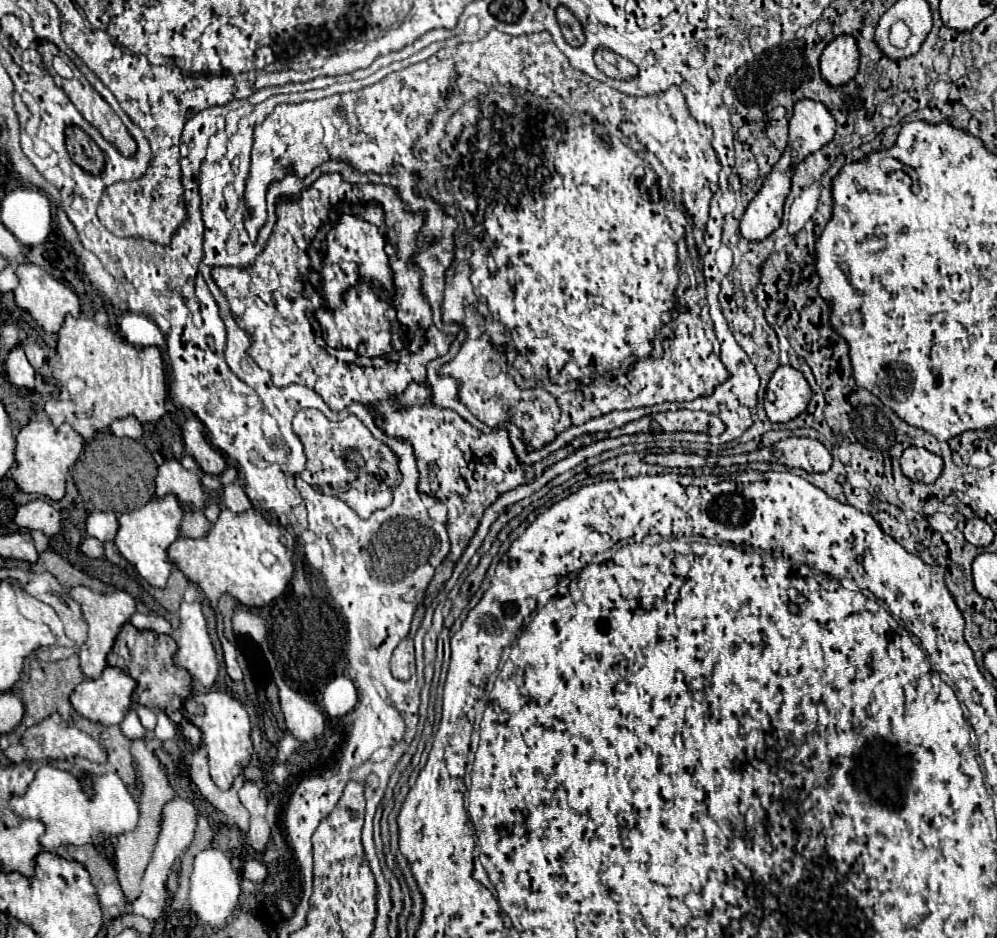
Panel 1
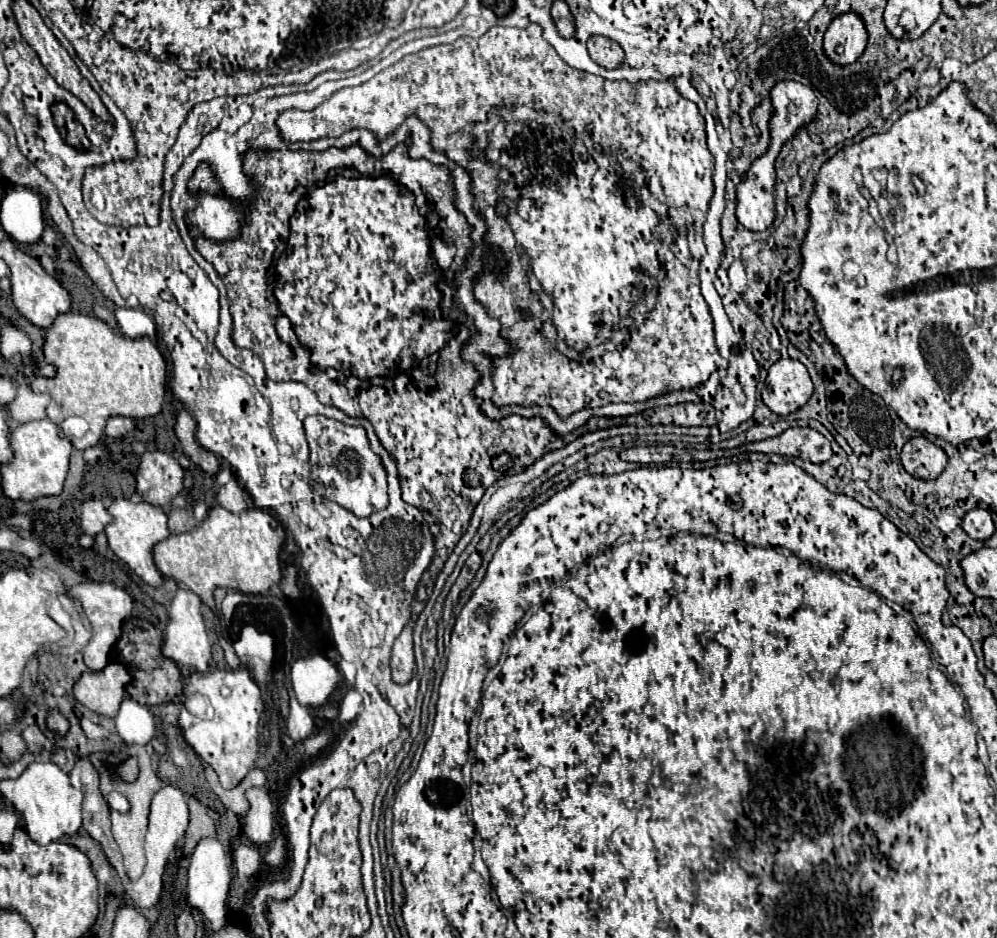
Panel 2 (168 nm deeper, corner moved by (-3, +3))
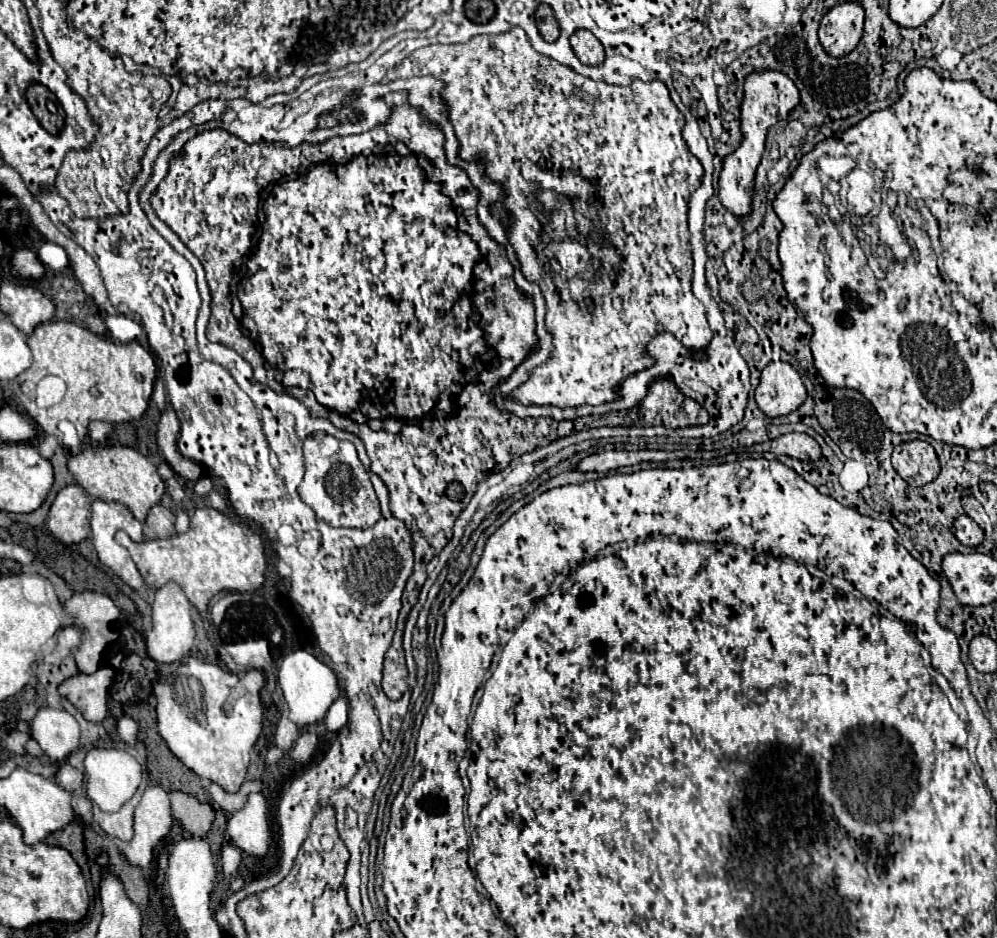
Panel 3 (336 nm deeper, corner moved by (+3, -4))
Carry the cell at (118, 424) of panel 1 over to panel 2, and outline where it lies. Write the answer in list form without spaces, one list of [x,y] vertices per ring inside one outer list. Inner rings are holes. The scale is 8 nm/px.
[[[111,417],[105,425],[105,433],[111,439],[121,439],[123,435],[127,435],[133,429],[135,429],[135,423],[129,417]]]

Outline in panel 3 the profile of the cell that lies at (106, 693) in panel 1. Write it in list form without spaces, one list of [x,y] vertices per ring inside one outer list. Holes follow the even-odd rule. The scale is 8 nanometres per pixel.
[[[99,668],[95,674],[75,674],[59,684],[59,694],[65,696],[89,722],[107,718],[107,690],[113,684],[113,668]]]

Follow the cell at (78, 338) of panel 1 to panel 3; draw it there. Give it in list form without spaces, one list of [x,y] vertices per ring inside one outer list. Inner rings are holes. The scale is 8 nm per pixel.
[[[51,320],[37,326],[27,342],[33,352],[33,364],[15,378],[13,392],[43,432],[57,436],[57,422],[71,420],[85,440],[89,424],[95,420],[117,424],[137,420],[145,414],[154,388],[155,362],[139,342],[121,344],[103,340],[91,330],[65,320]],[[137,374],[143,376],[143,380],[137,380]],[[45,376],[59,376],[67,384],[67,392],[56,406],[39,410],[35,406],[35,386],[39,388]]]

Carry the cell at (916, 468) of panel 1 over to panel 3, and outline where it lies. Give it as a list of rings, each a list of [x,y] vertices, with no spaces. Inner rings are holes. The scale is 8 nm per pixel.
[[[923,440],[899,444],[893,450],[893,468],[909,486],[925,486],[941,472],[933,446]]]

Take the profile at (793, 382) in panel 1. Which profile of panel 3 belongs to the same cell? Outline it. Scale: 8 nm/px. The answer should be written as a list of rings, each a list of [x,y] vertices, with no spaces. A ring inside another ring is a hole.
[[[769,362],[755,388],[755,402],[765,416],[785,416],[797,410],[807,398],[799,372],[789,362]]]

